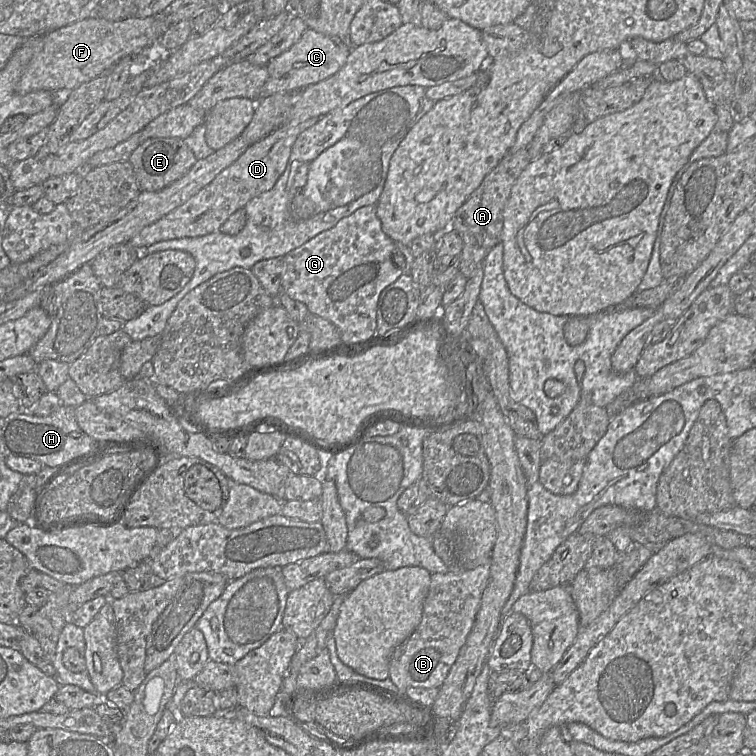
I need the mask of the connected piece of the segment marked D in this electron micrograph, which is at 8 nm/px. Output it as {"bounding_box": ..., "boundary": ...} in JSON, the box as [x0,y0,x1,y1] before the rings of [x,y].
{"bounding_box":[128,118,319,250],"boundary":[[[310,118],[299,123],[281,125],[251,145],[234,163],[221,171],[212,182],[197,194],[158,221],[143,228],[128,243],[138,250],[143,250],[157,242],[185,237],[200,237],[219,231],[221,225],[234,212],[244,208],[251,199],[270,190],[275,185],[286,169],[297,137],[318,120],[319,118]]]}

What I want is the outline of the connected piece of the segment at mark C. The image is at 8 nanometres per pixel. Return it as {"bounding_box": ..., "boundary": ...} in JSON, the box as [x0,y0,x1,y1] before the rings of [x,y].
{"bounding_box":[261,28,352,96],"boundary":[[[307,28],[301,38],[288,50],[266,65],[269,77],[261,96],[277,93],[294,93],[304,87],[325,80],[335,74],[346,62],[352,47],[314,29]]]}

